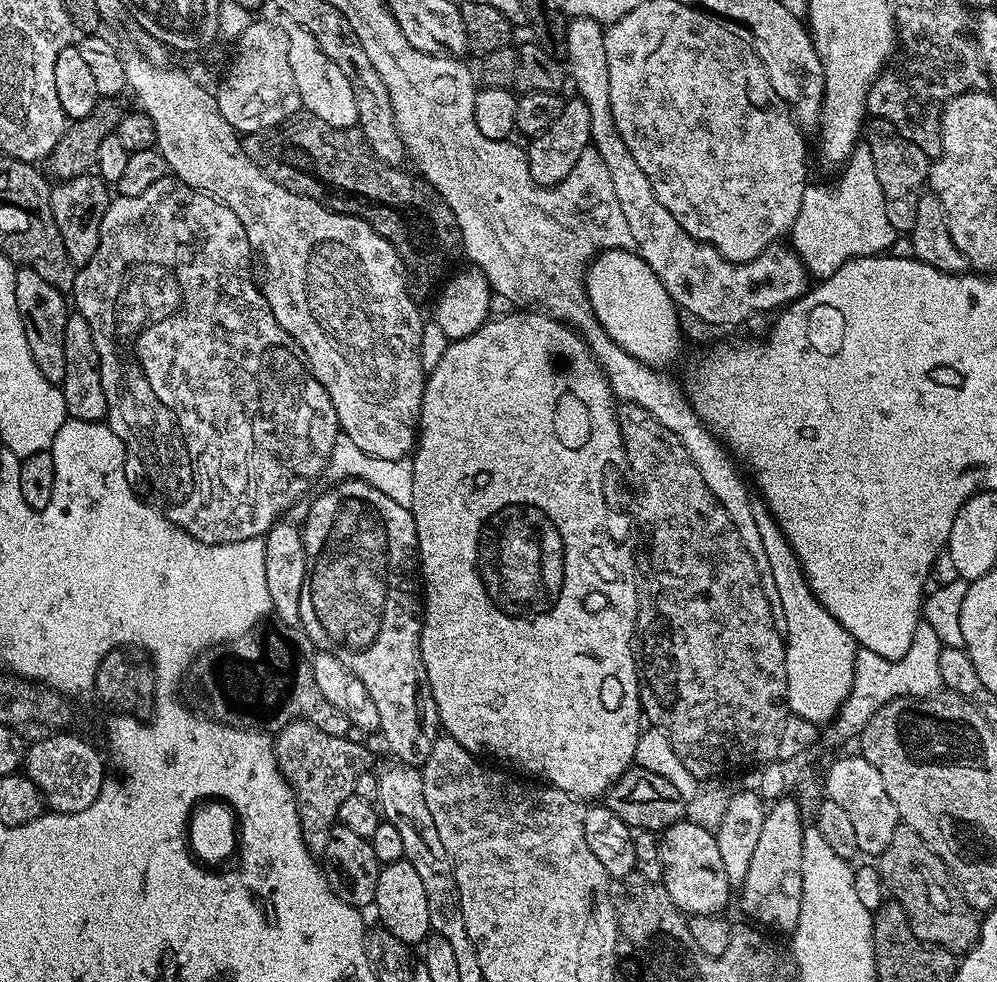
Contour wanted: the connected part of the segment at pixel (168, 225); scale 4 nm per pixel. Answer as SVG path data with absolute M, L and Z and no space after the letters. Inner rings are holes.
M169 174L154 182L154 186L142 190L142 194L117 195L109 199L100 227L98 250L94 250L94 258L77 271L70 293L75 311L90 322L90 334L94 334L94 346L98 346L108 427L118 434L125 449L140 459L148 475L148 484L160 499L159 507L166 519L203 544L229 544L255 536L263 537L272 527L280 508L287 509L297 503L300 495L311 486L312 479L327 469L330 450L341 431L330 394L308 369L308 359L298 342L294 342L274 318L257 281L256 284L252 281L252 272L248 269L252 260L254 264L252 244L246 238L246 230L242 230L242 222L238 222L238 214L234 214L224 201L215 200Z

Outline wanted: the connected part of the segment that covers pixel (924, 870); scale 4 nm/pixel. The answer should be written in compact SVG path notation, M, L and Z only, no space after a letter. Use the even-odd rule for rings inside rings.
M893 834L889 845L878 856L880 880L888 887L893 901L908 916L908 925L924 944L931 944L953 954L967 953L980 936L981 917L964 900L959 887L948 875L944 864L937 864L912 834Z

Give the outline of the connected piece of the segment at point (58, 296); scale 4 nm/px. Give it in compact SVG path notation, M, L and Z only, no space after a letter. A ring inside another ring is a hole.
M17 267L16 301L22 318L22 326L26 330L26 346L30 346L34 366L42 370L42 378L46 378L51 384L63 385L66 378L66 342L64 339L66 338L66 322L70 315L70 304L65 293L50 286L50 282L46 282L46 278L41 278L39 274L34 274L34 270Z

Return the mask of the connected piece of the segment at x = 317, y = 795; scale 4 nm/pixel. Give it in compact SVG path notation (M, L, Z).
M309 719L289 720L279 731L274 736L276 761L296 798L300 828L312 828L312 832L316 832L316 828L324 828L324 824L335 825L338 806L353 795L352 779L368 764L367 750L347 735L324 732Z

